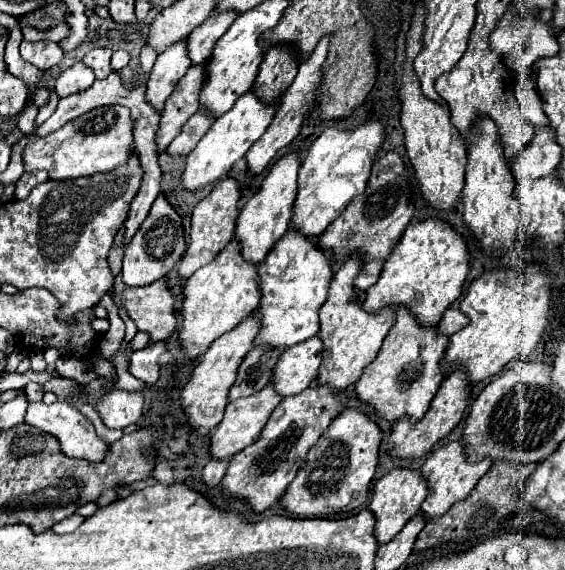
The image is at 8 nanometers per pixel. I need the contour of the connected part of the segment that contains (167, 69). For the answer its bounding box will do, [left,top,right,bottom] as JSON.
[146,38,190,112]

